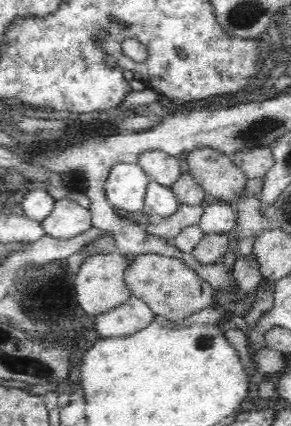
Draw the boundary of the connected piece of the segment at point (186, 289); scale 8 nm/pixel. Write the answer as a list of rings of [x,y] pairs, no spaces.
[[[143,254],[131,257],[123,281],[127,290],[140,298],[141,301],[156,315],[162,315],[173,322],[183,321],[185,318],[213,305],[215,290],[203,281],[196,271],[187,267],[178,259],[170,259],[162,255]]]

